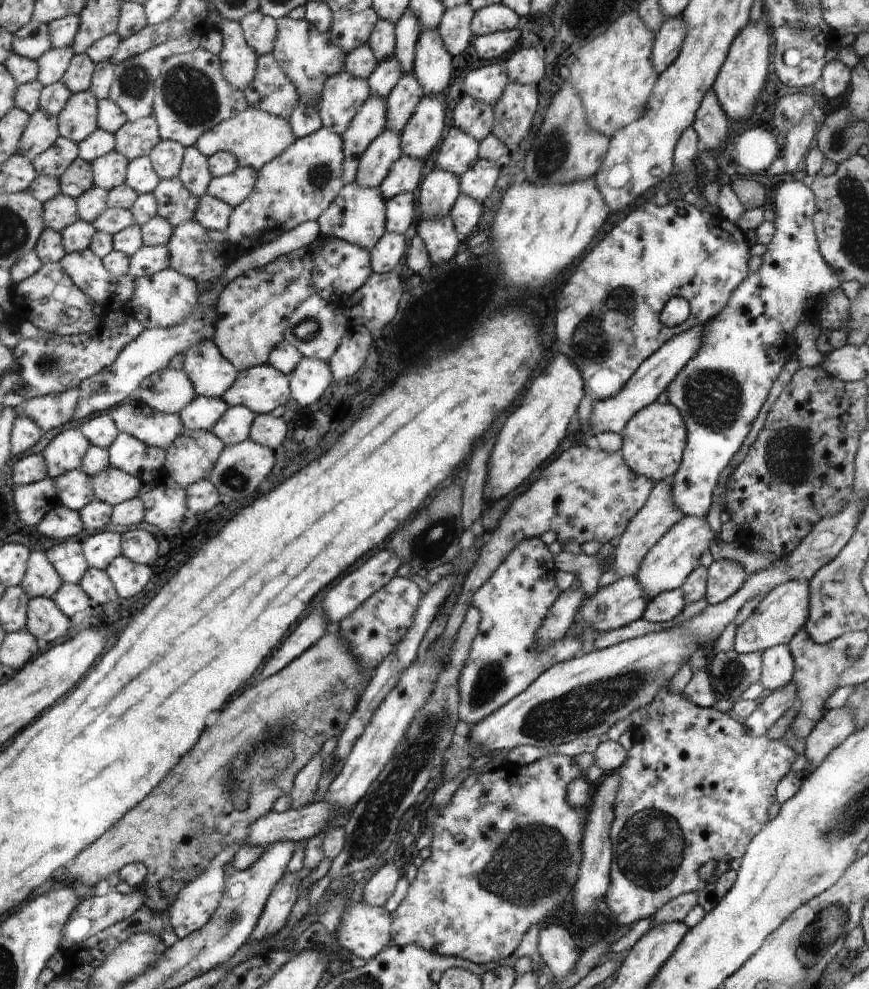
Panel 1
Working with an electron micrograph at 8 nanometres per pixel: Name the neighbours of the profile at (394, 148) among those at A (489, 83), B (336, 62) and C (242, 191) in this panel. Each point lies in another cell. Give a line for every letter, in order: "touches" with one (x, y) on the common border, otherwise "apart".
A: apart
B: apart
C: apart

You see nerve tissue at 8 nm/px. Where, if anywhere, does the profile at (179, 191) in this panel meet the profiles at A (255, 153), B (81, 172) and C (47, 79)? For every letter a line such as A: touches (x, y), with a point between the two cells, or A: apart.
A: apart
B: apart
C: apart

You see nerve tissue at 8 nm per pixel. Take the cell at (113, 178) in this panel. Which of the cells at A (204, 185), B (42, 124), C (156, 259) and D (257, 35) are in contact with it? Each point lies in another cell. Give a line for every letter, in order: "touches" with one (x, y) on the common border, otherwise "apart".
A: apart
B: apart
C: apart
D: apart

